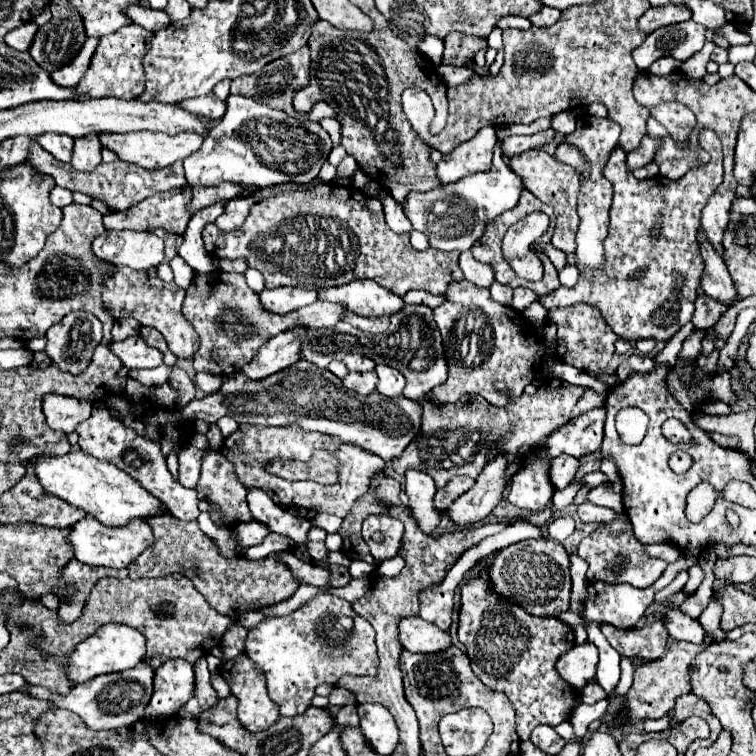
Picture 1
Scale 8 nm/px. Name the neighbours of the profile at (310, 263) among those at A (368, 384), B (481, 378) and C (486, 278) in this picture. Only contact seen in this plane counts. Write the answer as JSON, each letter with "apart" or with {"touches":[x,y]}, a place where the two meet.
{"A":"apart","B":{"touches":[451,283]},"C":{"touches":[460,267]}}

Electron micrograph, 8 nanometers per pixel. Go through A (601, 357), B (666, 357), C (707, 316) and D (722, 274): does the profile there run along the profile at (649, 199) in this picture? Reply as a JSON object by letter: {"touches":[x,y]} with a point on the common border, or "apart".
{"A":{"touches":[593,307]},"B":{"touches":[679,330]},"C":{"touches":[694,308]},"D":{"touches":[701,257]}}

